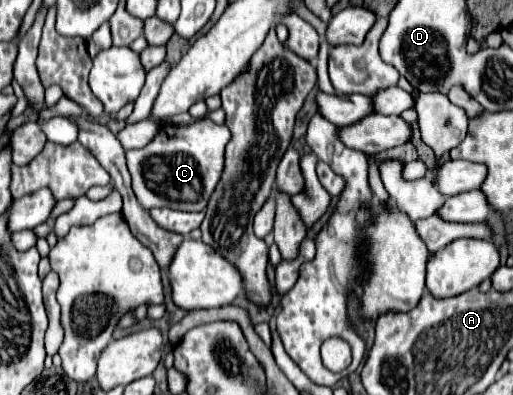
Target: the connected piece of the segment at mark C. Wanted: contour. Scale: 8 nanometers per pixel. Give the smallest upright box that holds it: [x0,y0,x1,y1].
[125,119,229,211]

